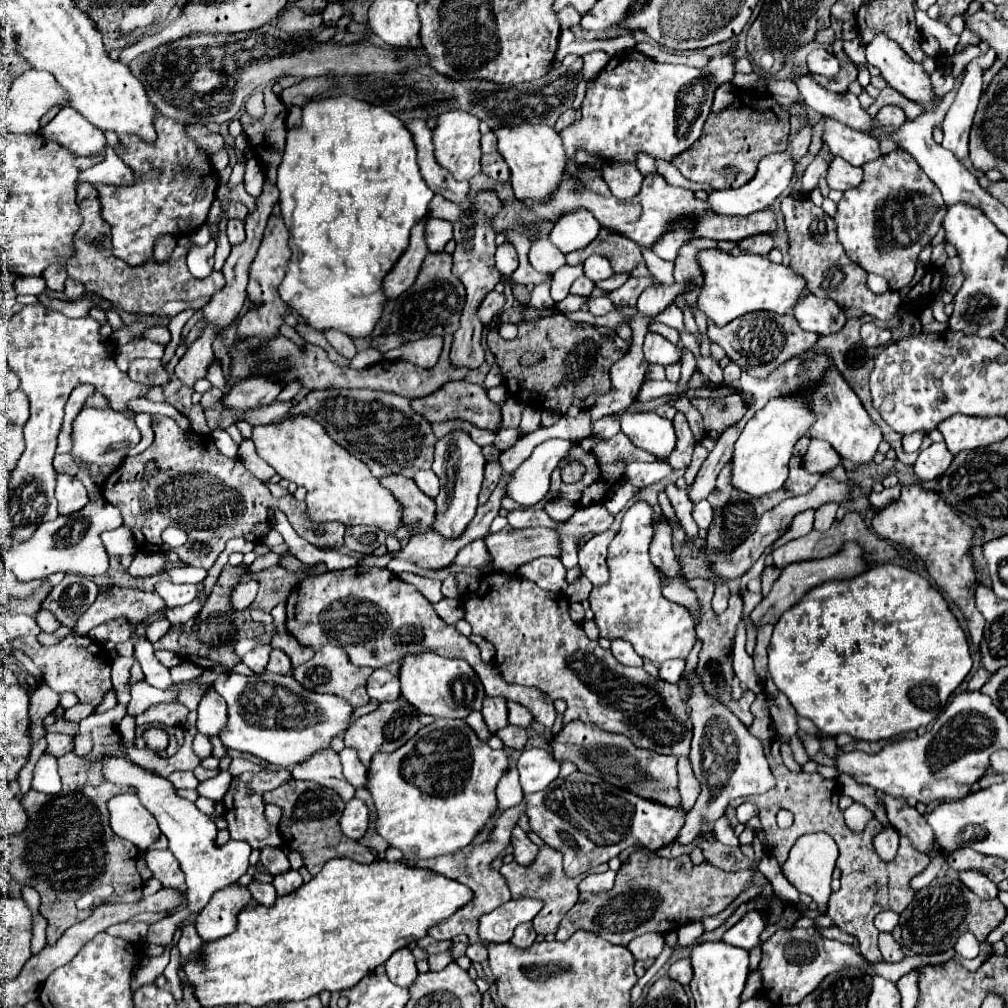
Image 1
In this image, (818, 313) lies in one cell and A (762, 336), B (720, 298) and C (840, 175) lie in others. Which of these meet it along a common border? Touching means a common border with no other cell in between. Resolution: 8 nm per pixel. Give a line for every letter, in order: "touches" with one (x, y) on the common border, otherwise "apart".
A: touches (802, 327)
B: touches (798, 302)
C: apart

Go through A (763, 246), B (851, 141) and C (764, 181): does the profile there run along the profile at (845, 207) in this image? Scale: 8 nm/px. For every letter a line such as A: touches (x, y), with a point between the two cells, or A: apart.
A: apart
B: touches (872, 160)
C: apart

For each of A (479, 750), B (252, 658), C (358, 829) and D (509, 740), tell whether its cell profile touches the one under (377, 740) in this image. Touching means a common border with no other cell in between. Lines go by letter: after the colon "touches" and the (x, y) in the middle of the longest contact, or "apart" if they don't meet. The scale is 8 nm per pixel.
A: touches (395, 749)
B: apart
C: apart
D: apart

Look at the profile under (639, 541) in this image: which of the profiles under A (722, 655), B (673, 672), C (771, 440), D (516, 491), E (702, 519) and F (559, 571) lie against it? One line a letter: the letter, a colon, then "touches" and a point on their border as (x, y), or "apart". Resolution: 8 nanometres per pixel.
A: touches (696, 632)
B: touches (671, 659)
C: apart
D: apart
E: apart
F: apart

